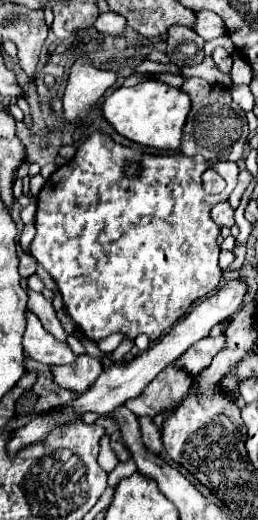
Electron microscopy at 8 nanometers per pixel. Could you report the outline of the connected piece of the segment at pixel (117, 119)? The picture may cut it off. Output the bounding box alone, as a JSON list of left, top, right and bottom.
[101,81,191,149]

